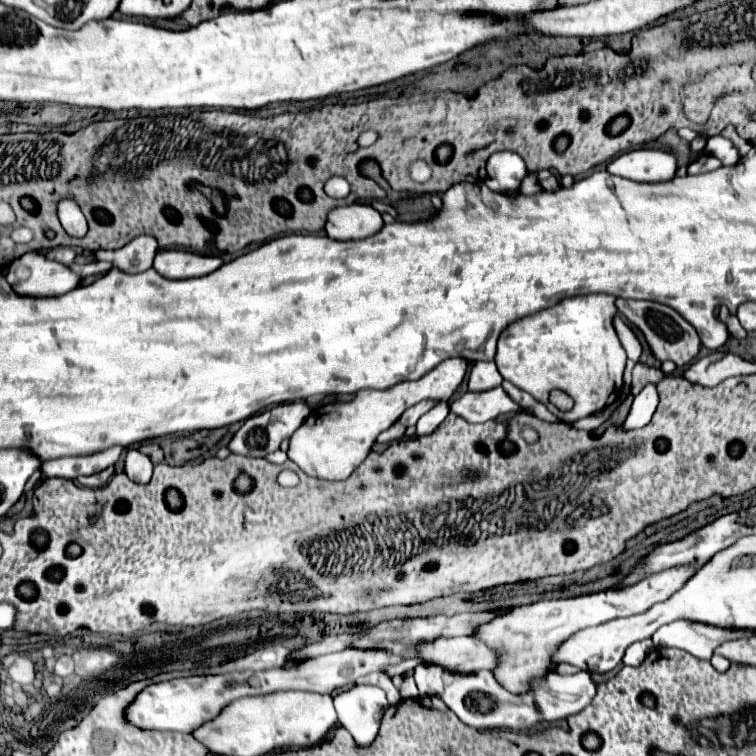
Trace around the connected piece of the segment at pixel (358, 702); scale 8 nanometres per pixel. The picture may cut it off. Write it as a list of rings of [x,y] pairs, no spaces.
[[[354,685],[334,697],[340,725],[354,737],[358,747],[368,747],[378,735],[380,719],[390,707],[384,689],[376,685]]]

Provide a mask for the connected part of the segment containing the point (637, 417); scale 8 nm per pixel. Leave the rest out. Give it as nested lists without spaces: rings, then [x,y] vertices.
[[[648,383],[636,397],[630,409],[628,419],[624,421],[624,429],[638,429],[650,423],[654,411],[658,405],[658,393],[656,393],[656,385]]]

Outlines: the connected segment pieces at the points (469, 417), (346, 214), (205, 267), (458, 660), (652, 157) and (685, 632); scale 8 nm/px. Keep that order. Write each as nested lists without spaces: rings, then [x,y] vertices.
[[[502,387],[482,393],[466,393],[450,405],[450,411],[464,417],[468,423],[484,423],[518,409],[518,403],[514,403]]]
[[[362,203],[336,207],[328,213],[326,233],[330,239],[338,241],[350,241],[350,239],[366,239],[382,229],[384,221],[380,213]]]
[[[162,249],[156,253],[154,269],[166,279],[192,279],[216,271],[222,259],[216,255],[200,255],[178,249]]]
[[[450,637],[450,639],[434,639],[426,643],[414,655],[406,659],[426,659],[432,665],[444,665],[456,673],[476,673],[482,669],[494,671],[498,667],[498,657],[494,649],[490,649],[484,641],[474,637]]]
[[[636,149],[616,157],[608,165],[610,173],[632,181],[642,181],[642,183],[674,179],[676,169],[678,169],[676,157],[660,149]]]
[[[686,619],[662,625],[652,635],[654,647],[676,647],[688,651],[698,659],[710,659],[714,649],[730,639],[736,639],[736,629],[720,629],[714,625],[704,625]]]

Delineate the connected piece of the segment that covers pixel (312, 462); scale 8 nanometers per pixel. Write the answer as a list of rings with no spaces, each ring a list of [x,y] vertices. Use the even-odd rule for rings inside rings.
[[[448,359],[442,361],[432,373],[426,373],[420,381],[402,381],[392,389],[376,391],[364,389],[356,393],[356,399],[350,403],[330,403],[314,409],[304,425],[290,437],[288,457],[310,477],[326,481],[344,481],[348,479],[358,465],[370,453],[376,437],[392,427],[398,417],[412,405],[424,399],[448,401],[456,387],[462,383],[468,361]]]

